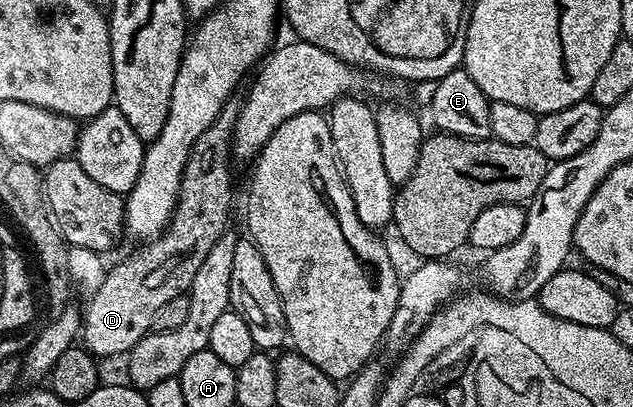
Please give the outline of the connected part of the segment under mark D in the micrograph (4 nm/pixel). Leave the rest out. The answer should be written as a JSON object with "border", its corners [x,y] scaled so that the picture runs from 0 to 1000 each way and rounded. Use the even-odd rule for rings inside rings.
{"border":[[[376,241],[360,243],[359,256],[343,278],[336,307],[305,346],[305,366],[292,396],[292,415],[286,440],[283,491],[276,518],[264,545],[264,563],[256,568],[246,587],[227,595],[221,617],[209,622],[202,636],[194,636],[182,658],[179,654],[167,668],[164,698],[150,725],[142,727],[144,744],[134,754],[134,776],[128,806],[128,843],[145,872],[199,875],[242,806],[242,779],[254,749],[273,740],[273,730],[295,725],[305,700],[305,681],[311,681],[311,661],[318,661],[318,641],[330,624],[330,612],[343,597],[346,585],[360,565],[359,536],[365,528],[365,400],[368,373],[365,339],[371,332],[371,300],[378,285],[381,260]]]}

